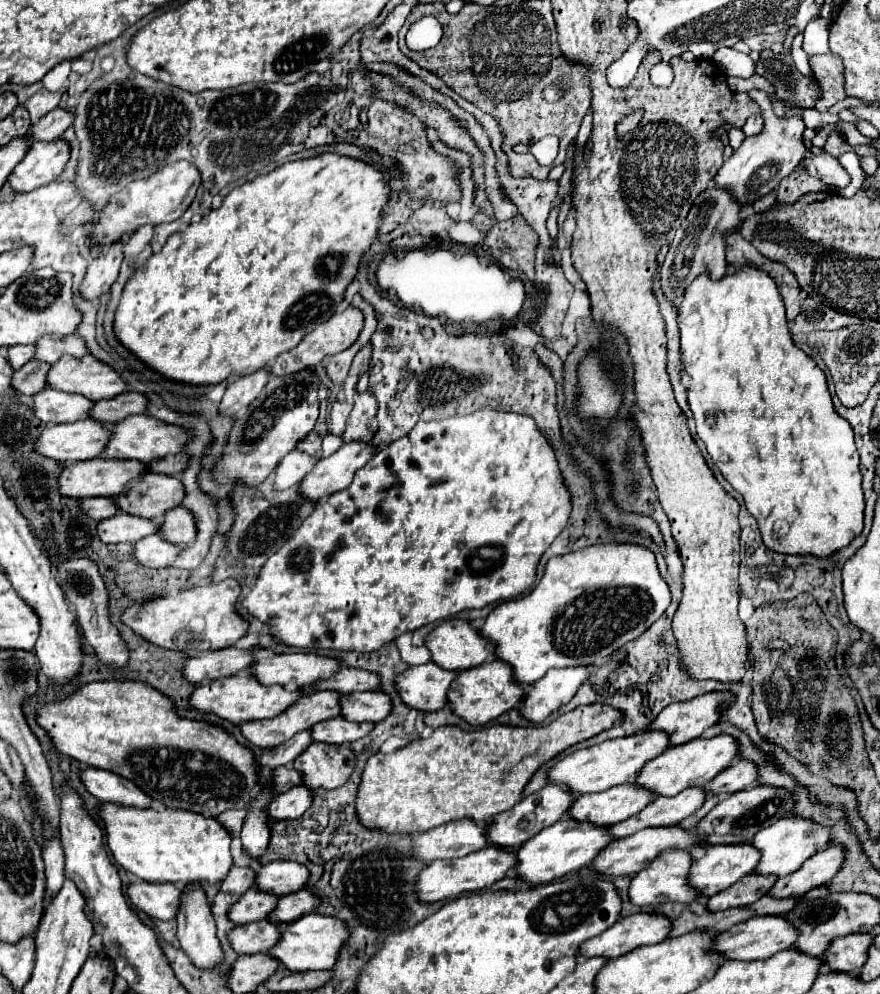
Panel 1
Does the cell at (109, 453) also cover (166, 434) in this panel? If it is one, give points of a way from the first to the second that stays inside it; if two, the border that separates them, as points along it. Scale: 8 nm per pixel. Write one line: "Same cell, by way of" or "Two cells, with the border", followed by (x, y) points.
Same cell, by way of (112, 446)

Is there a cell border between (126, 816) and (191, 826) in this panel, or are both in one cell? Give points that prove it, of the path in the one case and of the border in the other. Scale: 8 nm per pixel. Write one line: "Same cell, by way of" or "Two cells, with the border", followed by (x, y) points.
Same cell, by way of (163, 826)

